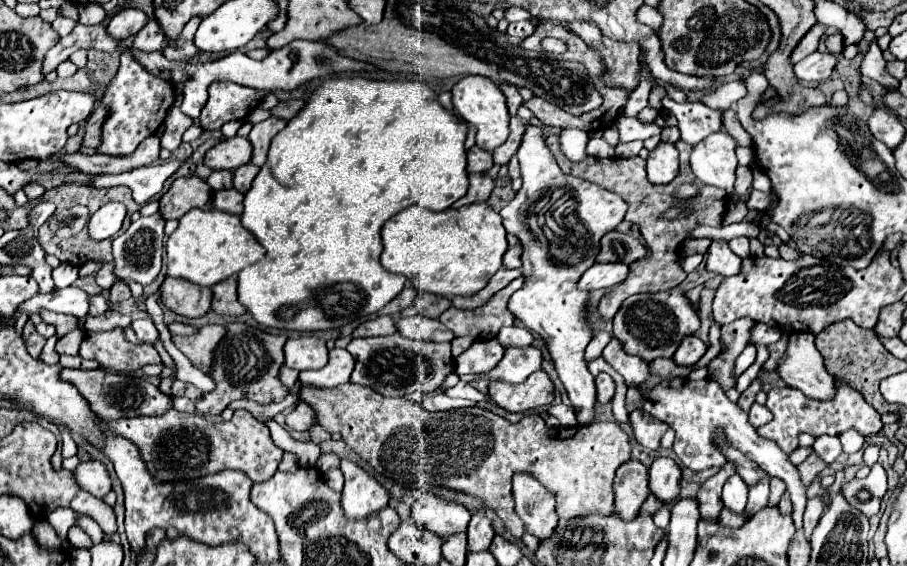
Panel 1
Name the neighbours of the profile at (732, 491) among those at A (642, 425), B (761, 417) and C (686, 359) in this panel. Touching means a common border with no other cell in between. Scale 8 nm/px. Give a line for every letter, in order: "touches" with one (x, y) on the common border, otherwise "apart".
A: apart
B: apart
C: apart

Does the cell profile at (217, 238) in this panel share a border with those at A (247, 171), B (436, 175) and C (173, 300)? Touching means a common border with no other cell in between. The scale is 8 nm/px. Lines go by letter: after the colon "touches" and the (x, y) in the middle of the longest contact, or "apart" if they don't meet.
A: apart
B: touches (254, 236)
C: touches (189, 281)

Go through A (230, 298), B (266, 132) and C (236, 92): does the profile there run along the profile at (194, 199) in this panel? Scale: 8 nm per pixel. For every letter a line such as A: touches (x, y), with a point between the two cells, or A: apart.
A: apart
B: apart
C: apart

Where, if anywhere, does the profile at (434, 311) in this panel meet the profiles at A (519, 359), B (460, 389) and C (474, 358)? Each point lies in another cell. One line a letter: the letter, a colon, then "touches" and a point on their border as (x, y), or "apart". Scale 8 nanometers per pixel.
A: apart
B: apart
C: apart

